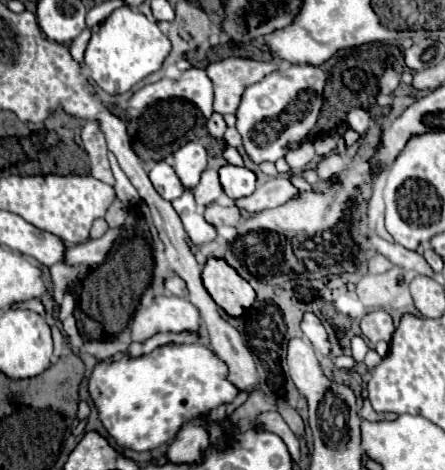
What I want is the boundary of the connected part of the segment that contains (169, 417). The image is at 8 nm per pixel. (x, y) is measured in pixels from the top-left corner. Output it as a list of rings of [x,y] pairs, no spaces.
[[[161,345],[137,359],[107,359],[95,367],[89,393],[117,445],[135,451],[171,443],[181,423],[193,419],[193,415],[207,415],[217,405],[237,397],[237,389],[227,381],[225,363],[203,345]]]

